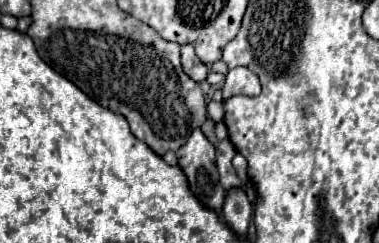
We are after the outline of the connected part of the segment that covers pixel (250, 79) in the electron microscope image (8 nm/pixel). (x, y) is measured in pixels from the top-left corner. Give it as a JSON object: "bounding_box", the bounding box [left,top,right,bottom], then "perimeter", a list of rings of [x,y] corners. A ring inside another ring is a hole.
{"bounding_box":[222,66,260,98],"perimeter":[[[244,66],[232,68],[226,74],[226,82],[224,82],[222,92],[224,92],[224,98],[236,96],[236,94],[258,96],[260,94],[260,78],[252,70],[248,70]]]}

